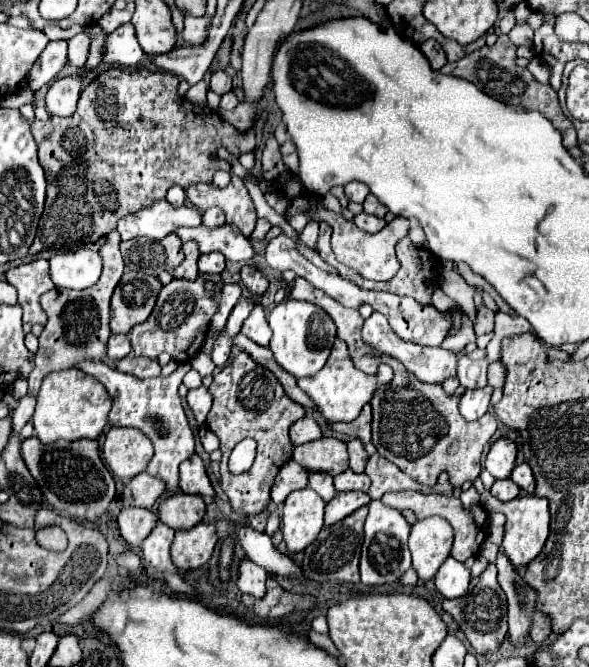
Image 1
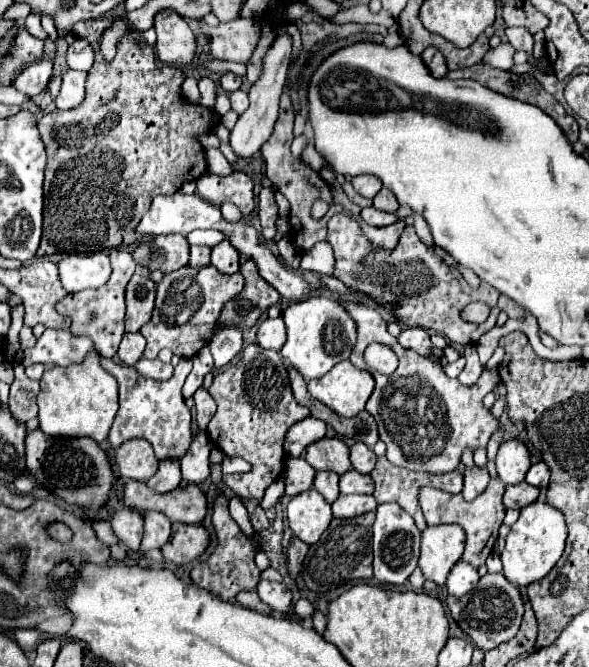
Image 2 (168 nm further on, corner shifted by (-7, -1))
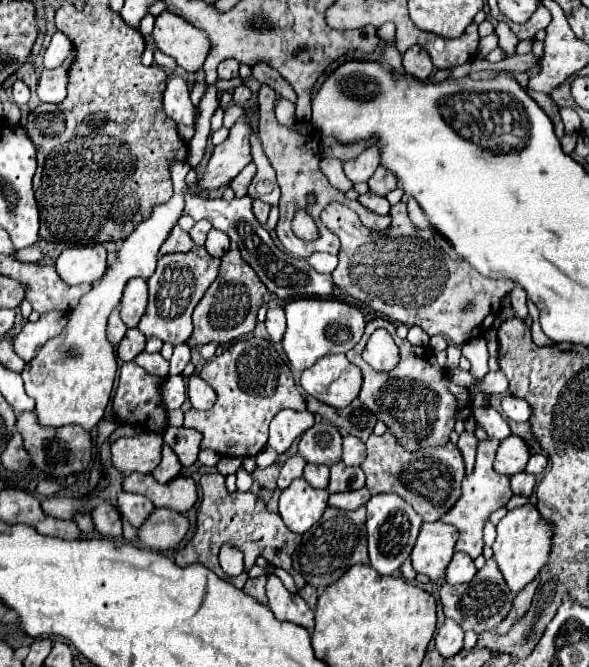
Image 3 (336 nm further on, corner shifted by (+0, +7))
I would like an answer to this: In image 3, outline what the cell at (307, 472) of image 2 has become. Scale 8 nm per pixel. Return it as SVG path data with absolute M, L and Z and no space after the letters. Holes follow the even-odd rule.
M294 455L294 457L290 457L290 459L282 465L282 469L280 469L278 489L282 491L282 489L286 489L286 487L290 485L290 481L292 481L292 479L302 477L304 467L306 467L306 461L304 461L304 457L302 457L302 455Z

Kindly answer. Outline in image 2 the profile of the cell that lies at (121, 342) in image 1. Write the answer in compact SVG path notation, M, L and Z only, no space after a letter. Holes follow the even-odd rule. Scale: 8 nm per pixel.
M125 333L121 345L119 345L119 359L125 365L135 365L145 349L145 339L141 333Z

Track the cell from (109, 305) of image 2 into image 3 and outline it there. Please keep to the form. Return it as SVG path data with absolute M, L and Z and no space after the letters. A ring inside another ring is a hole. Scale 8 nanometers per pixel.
M114 309L112 315L110 315L110 319L108 319L108 329L106 329L108 339L110 339L110 343L112 343L114 347L118 347L118 343L122 341L126 329L128 329L128 327L122 323L122 319L120 319L120 315L118 315L118 309Z

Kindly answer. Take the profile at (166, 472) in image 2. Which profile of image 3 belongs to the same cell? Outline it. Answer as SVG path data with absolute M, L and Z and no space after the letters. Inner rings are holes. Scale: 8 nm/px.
M164 445L164 447L162 447L162 461L160 461L160 465L152 471L154 479L156 479L158 483L172 481L174 477L178 477L180 469L182 469L182 465L180 465L176 453L174 453L168 445Z

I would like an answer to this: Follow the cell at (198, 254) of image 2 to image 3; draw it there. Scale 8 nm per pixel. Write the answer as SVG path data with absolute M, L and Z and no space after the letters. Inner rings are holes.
M198 221L198 223L190 229L190 237L194 239L196 247L202 247L202 245L204 245L206 235L208 235L210 229L212 229L212 227L210 227L210 221Z

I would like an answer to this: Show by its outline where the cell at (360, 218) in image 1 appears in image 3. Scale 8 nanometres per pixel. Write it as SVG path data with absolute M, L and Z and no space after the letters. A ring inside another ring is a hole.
M370 191L364 193L364 195L360 195L358 201L360 201L366 209L370 209L370 211L374 211L374 213L378 213L378 215L388 215L388 211L390 211L390 203L386 201L386 197L378 197L378 195L370 193Z

